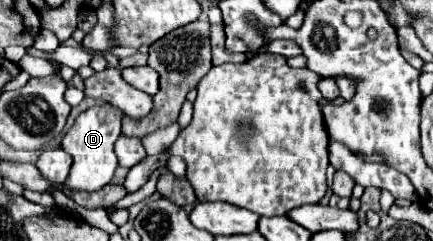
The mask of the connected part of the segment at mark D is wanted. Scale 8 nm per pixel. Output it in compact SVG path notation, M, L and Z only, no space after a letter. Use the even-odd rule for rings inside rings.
M96 104L76 118L76 122L72 124L72 128L66 132L62 140L64 152L68 152L74 160L70 174L64 182L68 190L94 192L110 184L114 170L118 166L118 158L114 154L114 142L120 136L120 118L122 118L122 112L110 104Z

